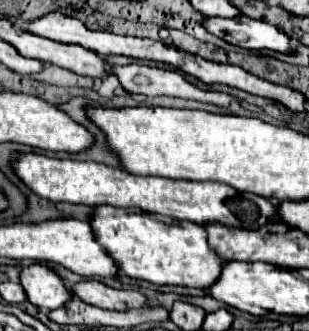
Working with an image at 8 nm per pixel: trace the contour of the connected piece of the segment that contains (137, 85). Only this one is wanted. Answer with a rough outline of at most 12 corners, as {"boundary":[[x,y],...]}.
{"boundary":[[113,66],[131,94],[175,98],[229,108],[239,98],[201,90],[179,72],[145,66]]}

